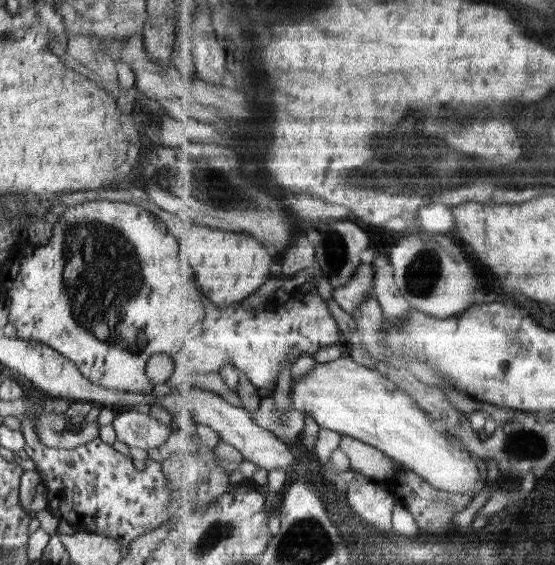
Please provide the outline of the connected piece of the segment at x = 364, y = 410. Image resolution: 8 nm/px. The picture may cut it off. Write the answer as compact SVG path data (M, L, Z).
M348 354L331 362L317 363L308 375L295 377L293 407L313 415L325 428L340 431L379 447L394 459L421 473L440 489L476 496L488 483L488 461L468 451L455 435L447 431L442 420L438 420L428 409L422 407L407 391L400 389L398 384L392 382L379 368L370 369L360 365Z

